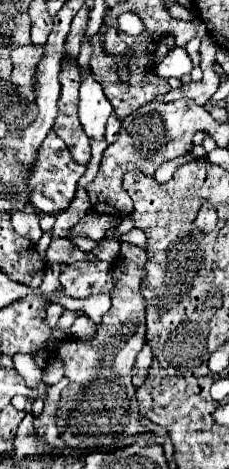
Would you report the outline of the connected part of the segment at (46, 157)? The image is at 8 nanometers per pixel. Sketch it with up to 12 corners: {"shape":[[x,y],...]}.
{"shape":[[54,131],[26,177],[30,203],[60,213],[86,167]]}

